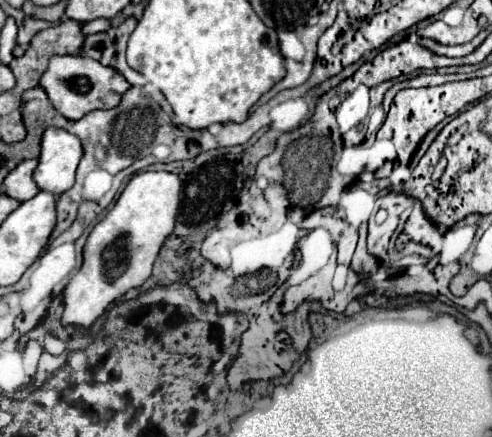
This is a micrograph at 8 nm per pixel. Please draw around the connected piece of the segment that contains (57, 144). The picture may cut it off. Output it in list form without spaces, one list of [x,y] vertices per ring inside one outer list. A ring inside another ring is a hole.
[[[48,127],[42,135],[42,153],[34,169],[34,181],[42,191],[66,193],[74,185],[74,173],[84,155],[82,143],[66,129]]]

